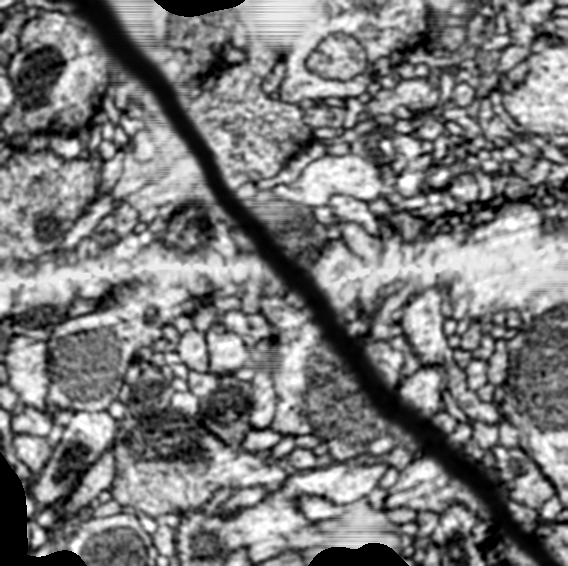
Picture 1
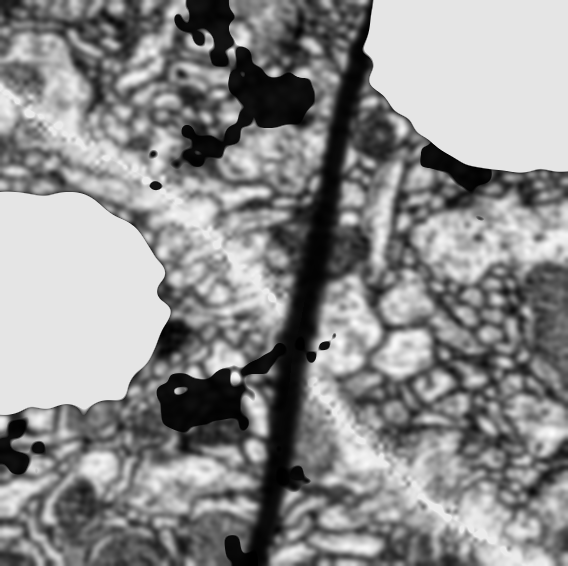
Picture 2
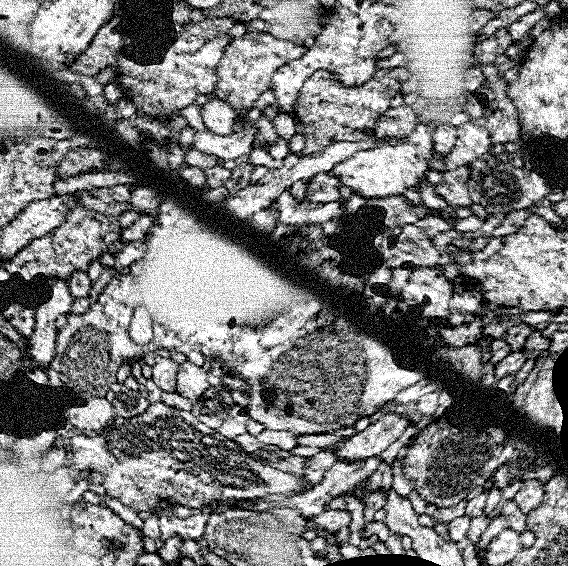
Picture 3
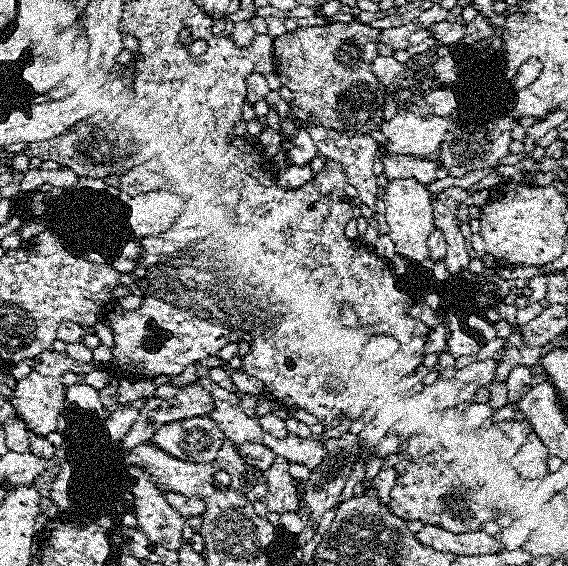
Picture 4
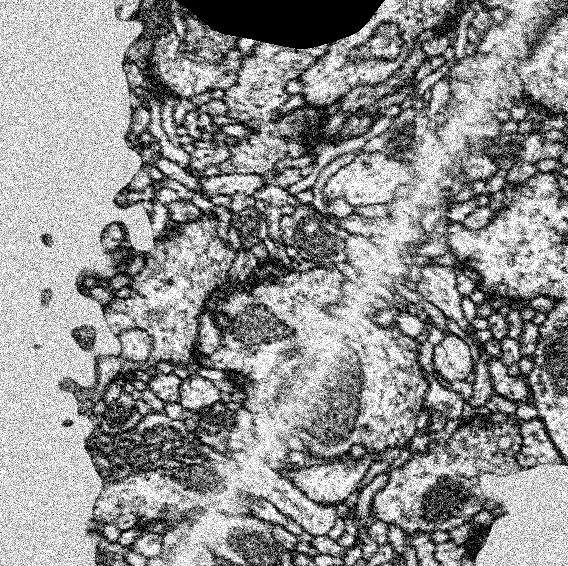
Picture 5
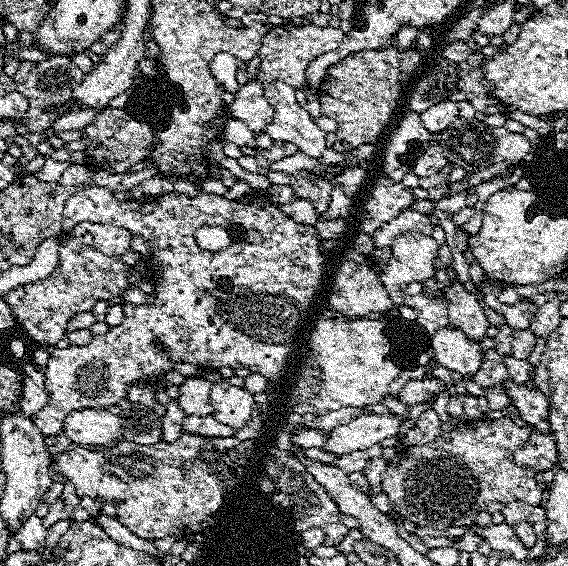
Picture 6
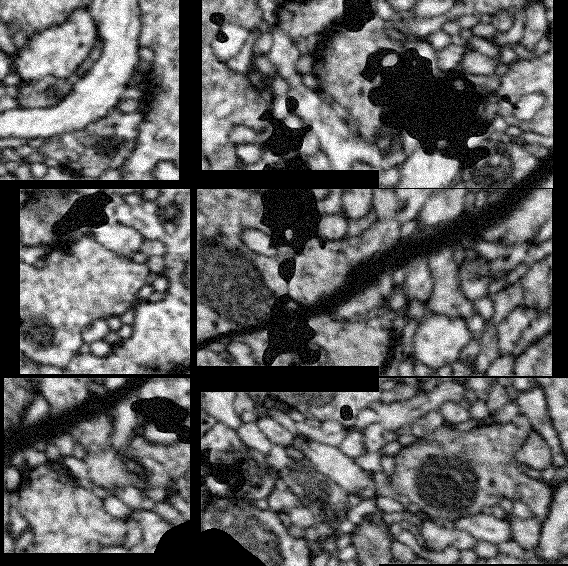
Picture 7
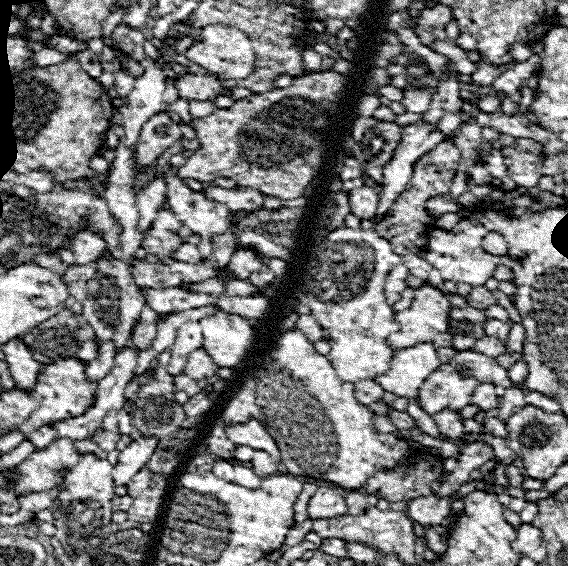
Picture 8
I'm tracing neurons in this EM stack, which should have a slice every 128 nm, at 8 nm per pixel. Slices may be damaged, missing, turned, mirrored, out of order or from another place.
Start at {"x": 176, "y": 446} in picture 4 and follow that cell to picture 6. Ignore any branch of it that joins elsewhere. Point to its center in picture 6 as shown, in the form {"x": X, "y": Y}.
{"x": 203, "y": 427}

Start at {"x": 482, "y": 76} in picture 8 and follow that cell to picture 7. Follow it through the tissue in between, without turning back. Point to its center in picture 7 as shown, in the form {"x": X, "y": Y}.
{"x": 476, "y": 65}

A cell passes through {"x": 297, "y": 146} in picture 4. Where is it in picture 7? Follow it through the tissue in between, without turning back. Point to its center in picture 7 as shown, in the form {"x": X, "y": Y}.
{"x": 359, "y": 200}

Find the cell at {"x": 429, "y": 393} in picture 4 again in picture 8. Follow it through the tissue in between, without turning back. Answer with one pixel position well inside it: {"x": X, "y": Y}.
{"x": 198, "y": 531}

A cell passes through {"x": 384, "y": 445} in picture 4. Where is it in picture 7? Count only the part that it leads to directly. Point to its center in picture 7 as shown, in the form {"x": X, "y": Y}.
{"x": 374, "y": 462}

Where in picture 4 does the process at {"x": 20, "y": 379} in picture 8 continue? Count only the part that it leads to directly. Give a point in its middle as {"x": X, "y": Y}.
{"x": 13, "y": 525}

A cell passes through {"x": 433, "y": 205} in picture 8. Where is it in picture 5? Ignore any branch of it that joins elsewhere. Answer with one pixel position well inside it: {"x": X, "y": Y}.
{"x": 365, "y": 227}

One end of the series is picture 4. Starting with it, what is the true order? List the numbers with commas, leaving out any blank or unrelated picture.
4, 7, 6, 3, 5, 1, 2, 8

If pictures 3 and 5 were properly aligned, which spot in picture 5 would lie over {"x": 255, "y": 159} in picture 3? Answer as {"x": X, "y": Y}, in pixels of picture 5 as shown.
{"x": 267, "y": 148}

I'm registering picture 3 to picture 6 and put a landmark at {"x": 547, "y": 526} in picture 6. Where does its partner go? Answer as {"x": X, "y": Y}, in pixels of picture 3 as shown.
{"x": 550, "y": 486}

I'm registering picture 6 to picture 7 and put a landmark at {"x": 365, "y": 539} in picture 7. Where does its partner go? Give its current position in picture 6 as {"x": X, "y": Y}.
{"x": 339, "y": 538}

